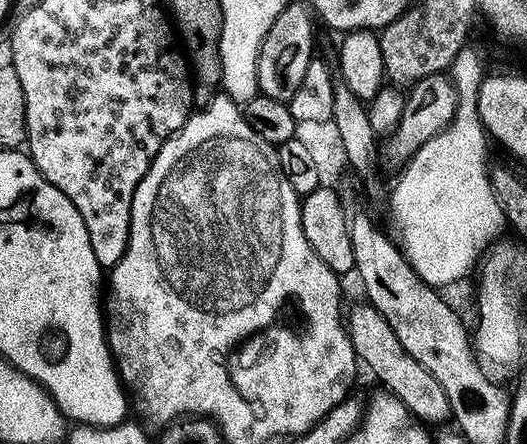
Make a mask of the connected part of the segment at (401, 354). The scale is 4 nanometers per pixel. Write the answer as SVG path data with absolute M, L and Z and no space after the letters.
M361 301L346 311L346 328L357 358L372 371L387 392L394 394L418 421L440 425L451 420L452 408L442 385L399 342L381 313Z

